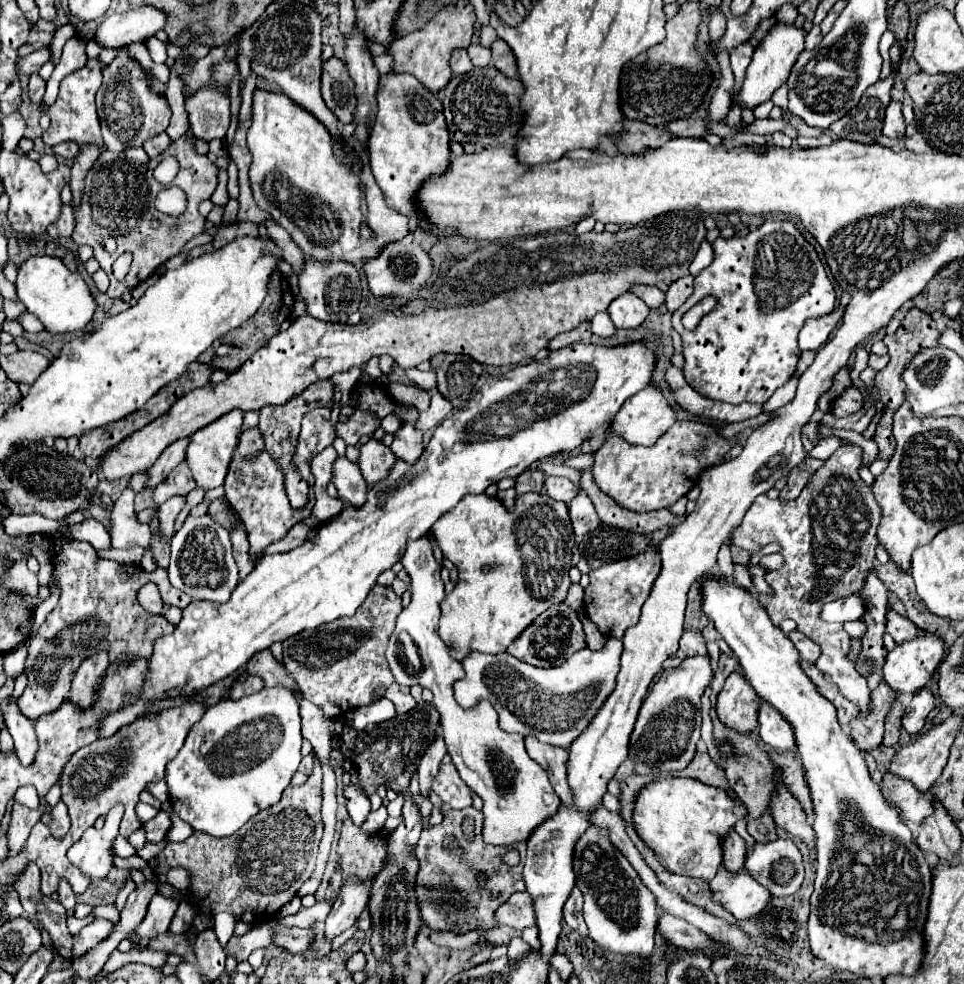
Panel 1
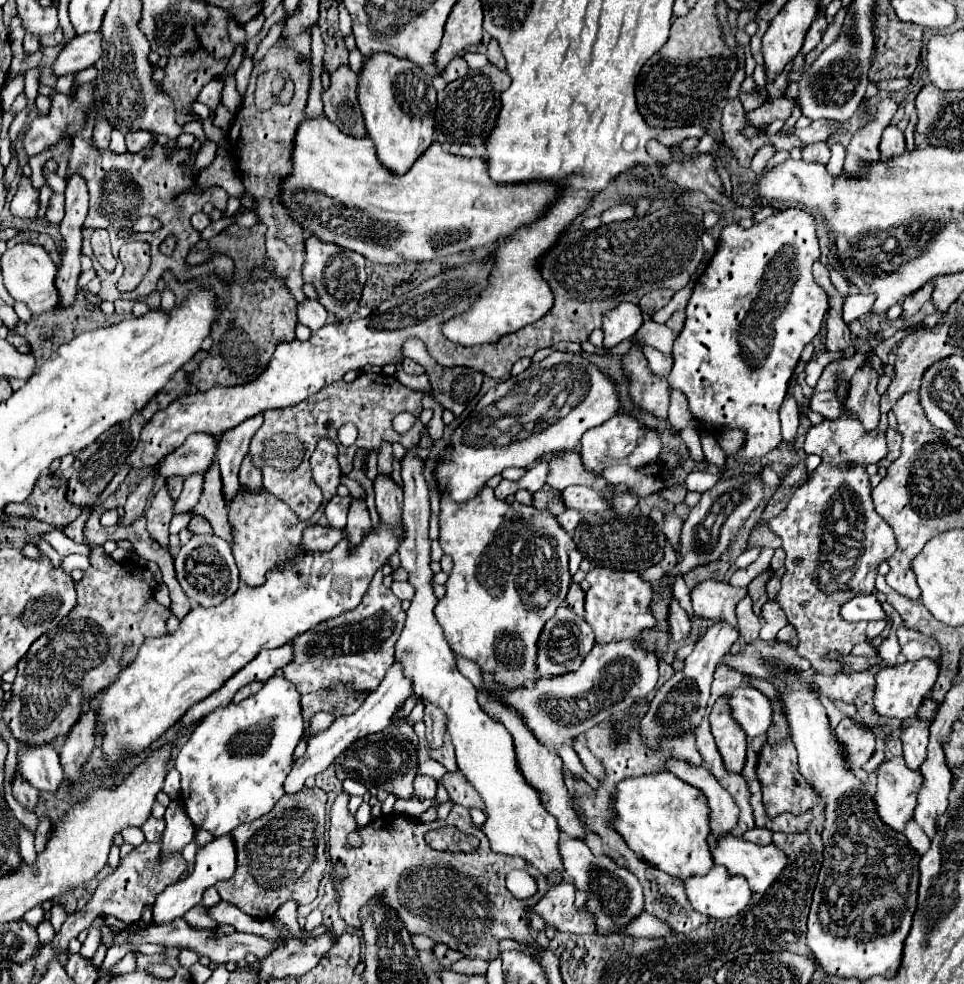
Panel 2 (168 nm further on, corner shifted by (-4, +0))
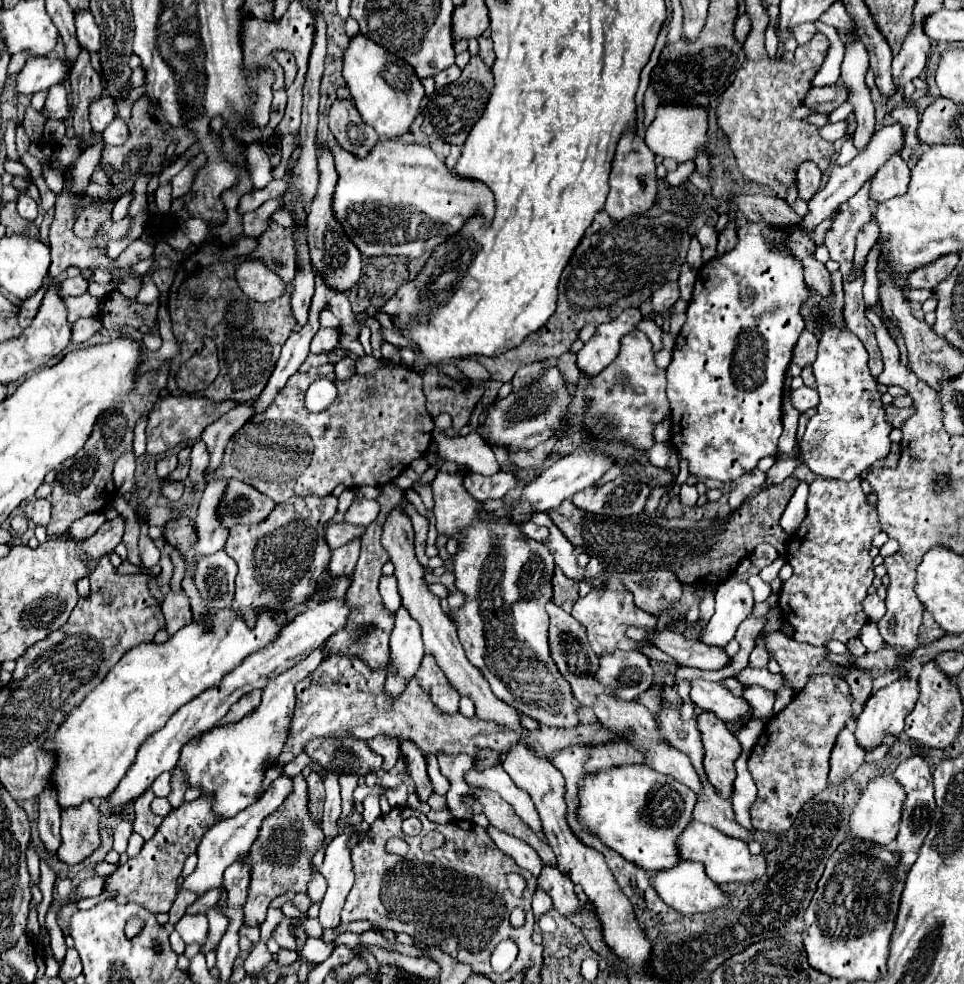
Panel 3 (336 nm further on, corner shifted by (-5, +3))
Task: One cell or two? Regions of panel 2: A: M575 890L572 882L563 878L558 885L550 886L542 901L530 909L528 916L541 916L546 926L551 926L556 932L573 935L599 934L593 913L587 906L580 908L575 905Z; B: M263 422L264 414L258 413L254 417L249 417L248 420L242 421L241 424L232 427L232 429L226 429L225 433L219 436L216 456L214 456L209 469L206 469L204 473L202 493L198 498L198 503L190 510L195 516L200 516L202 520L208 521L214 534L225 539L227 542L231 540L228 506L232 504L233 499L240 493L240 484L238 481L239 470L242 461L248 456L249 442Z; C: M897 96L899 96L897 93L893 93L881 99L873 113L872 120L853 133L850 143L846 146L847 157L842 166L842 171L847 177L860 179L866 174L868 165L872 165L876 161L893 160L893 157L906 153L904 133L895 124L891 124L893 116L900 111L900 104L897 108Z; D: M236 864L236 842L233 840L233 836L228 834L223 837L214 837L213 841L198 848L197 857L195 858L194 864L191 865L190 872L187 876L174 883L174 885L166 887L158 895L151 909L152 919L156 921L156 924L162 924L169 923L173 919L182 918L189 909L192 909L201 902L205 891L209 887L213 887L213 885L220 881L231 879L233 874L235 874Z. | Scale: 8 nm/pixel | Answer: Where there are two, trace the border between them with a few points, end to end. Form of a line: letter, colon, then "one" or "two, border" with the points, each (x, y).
A: one
B: two, border (216, 455), (221, 495), (227, 506)
C: two, border (890, 124), (882, 132), (878, 144), (880, 160)
D: one

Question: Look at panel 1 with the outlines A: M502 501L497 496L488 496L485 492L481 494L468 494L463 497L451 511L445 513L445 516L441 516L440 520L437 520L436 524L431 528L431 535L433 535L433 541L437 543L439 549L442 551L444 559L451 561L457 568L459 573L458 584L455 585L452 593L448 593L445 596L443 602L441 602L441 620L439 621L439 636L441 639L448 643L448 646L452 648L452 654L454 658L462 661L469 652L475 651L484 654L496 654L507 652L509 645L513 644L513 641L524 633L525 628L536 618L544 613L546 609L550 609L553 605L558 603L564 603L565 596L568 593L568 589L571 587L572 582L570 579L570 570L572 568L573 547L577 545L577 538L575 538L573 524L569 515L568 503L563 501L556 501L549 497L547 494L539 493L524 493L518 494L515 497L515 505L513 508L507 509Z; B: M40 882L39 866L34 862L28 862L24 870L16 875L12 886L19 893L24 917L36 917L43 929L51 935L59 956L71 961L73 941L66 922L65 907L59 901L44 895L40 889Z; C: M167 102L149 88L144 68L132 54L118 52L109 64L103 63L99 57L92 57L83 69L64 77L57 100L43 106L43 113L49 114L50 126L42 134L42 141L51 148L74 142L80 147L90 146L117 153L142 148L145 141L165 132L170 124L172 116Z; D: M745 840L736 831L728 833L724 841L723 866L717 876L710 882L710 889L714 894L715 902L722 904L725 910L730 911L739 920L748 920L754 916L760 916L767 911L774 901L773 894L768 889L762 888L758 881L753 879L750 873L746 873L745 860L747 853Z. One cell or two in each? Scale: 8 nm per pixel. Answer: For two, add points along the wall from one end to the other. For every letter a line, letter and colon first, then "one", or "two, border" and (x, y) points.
A: one
B: one
C: two, border (107, 64), (102, 73), (102, 83), (95, 94), (95, 112), (106, 149)
D: two, border (724, 865), (733, 875), (742, 870), (745, 871)

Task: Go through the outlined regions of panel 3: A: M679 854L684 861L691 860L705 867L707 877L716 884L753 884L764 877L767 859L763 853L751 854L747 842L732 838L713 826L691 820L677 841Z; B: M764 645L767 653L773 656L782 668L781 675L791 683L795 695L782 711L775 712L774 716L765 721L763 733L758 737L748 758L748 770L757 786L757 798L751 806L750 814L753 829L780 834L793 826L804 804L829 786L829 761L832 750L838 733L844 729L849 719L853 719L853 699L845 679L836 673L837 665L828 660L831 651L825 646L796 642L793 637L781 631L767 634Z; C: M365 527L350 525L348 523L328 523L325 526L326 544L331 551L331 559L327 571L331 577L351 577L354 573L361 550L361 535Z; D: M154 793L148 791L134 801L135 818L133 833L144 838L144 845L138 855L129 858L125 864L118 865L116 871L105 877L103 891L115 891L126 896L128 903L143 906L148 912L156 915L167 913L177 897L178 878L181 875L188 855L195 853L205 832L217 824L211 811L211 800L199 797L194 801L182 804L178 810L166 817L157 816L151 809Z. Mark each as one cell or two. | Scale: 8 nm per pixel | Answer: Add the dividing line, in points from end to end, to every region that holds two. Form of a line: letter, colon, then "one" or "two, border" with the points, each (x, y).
A: one
B: two, border (827, 660), (822, 661), (813, 670), (803, 688), (795, 693)
C: two, border (360, 537), (354, 537), (331, 551)
D: two, border (164, 817), (155, 832), (145, 841)

